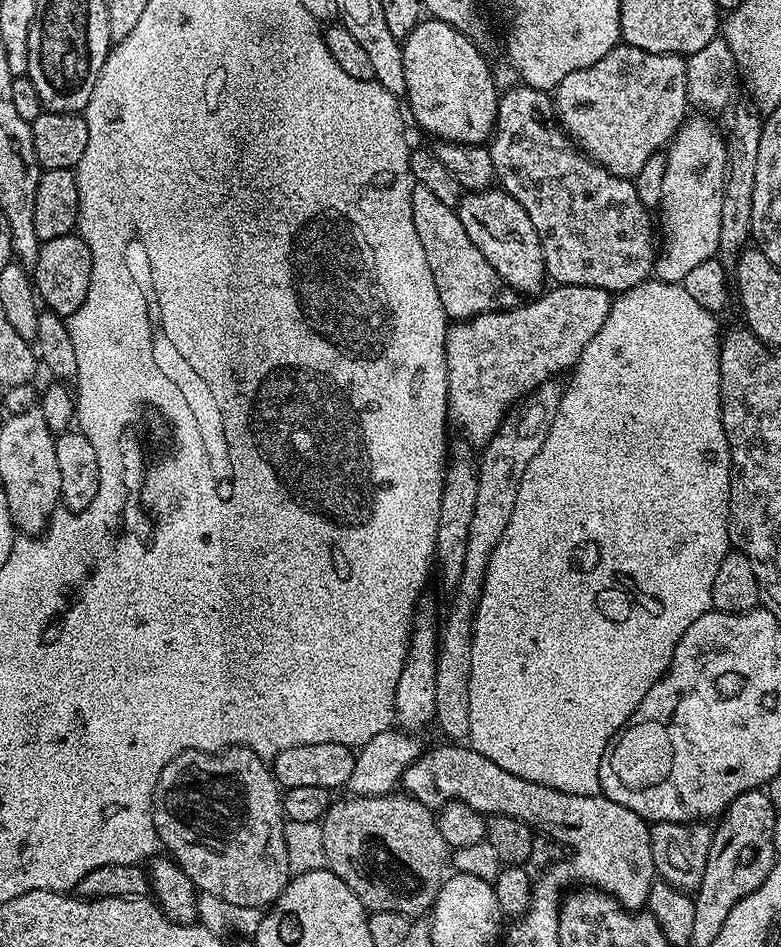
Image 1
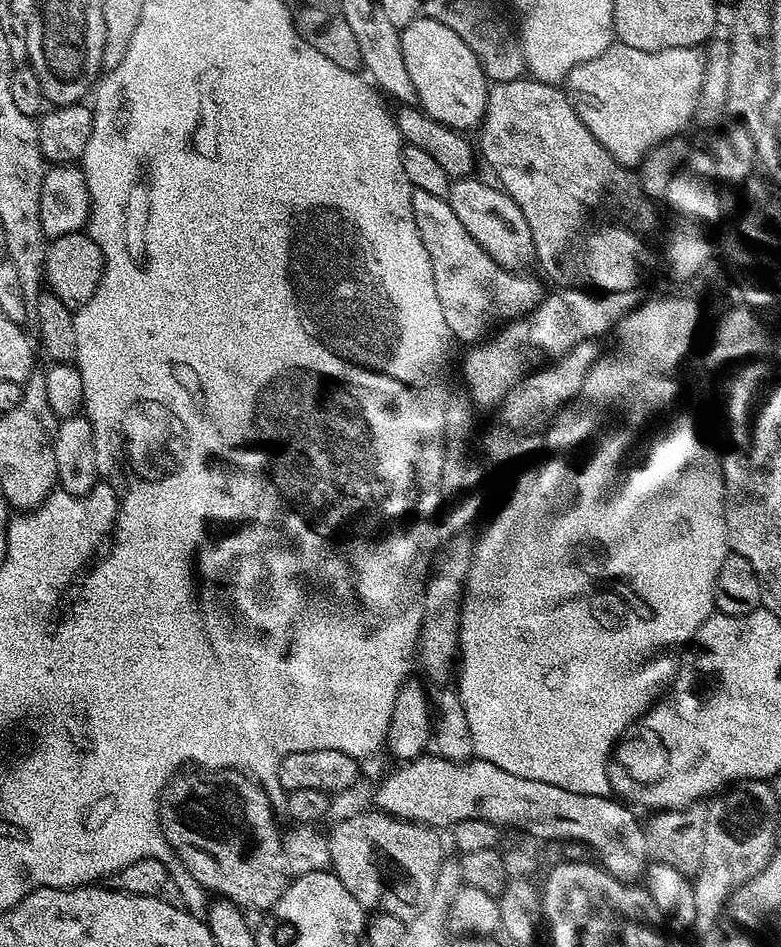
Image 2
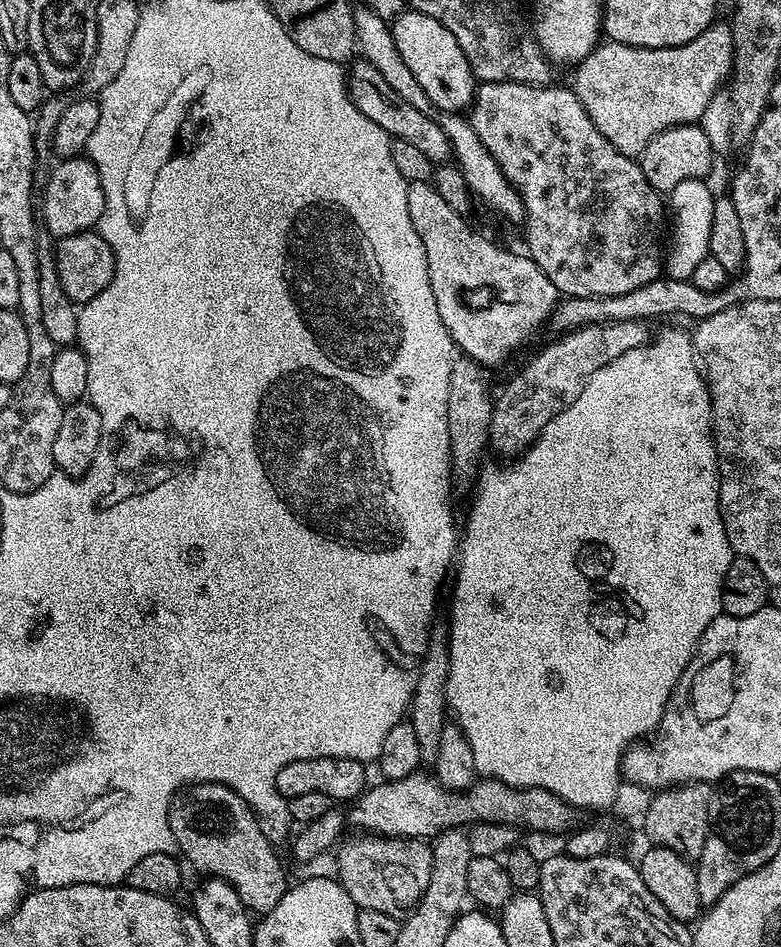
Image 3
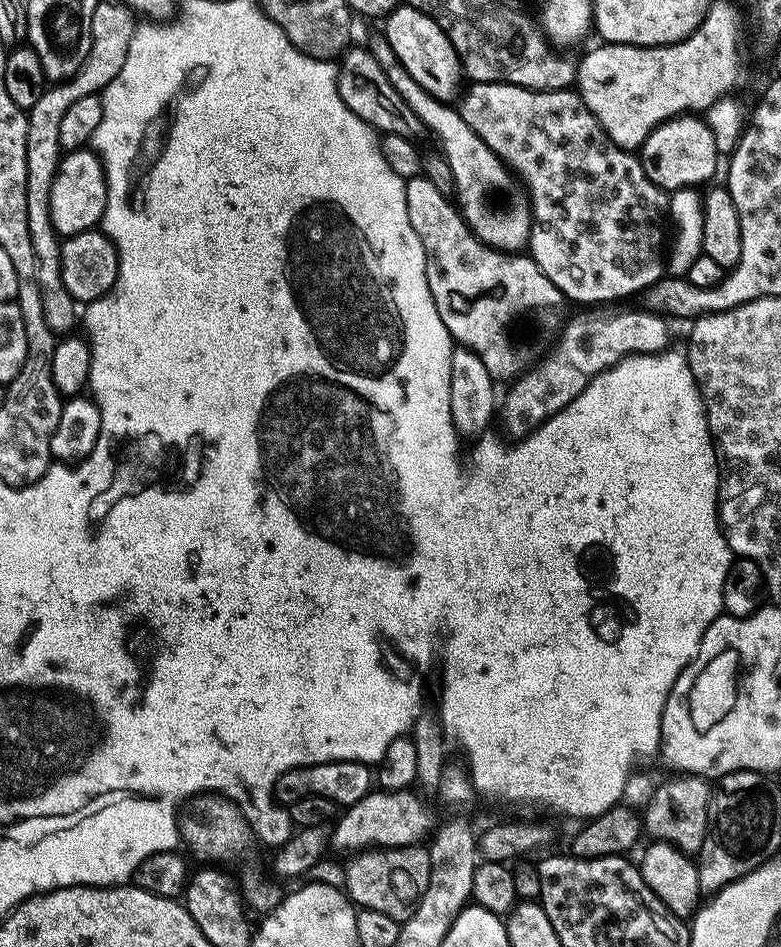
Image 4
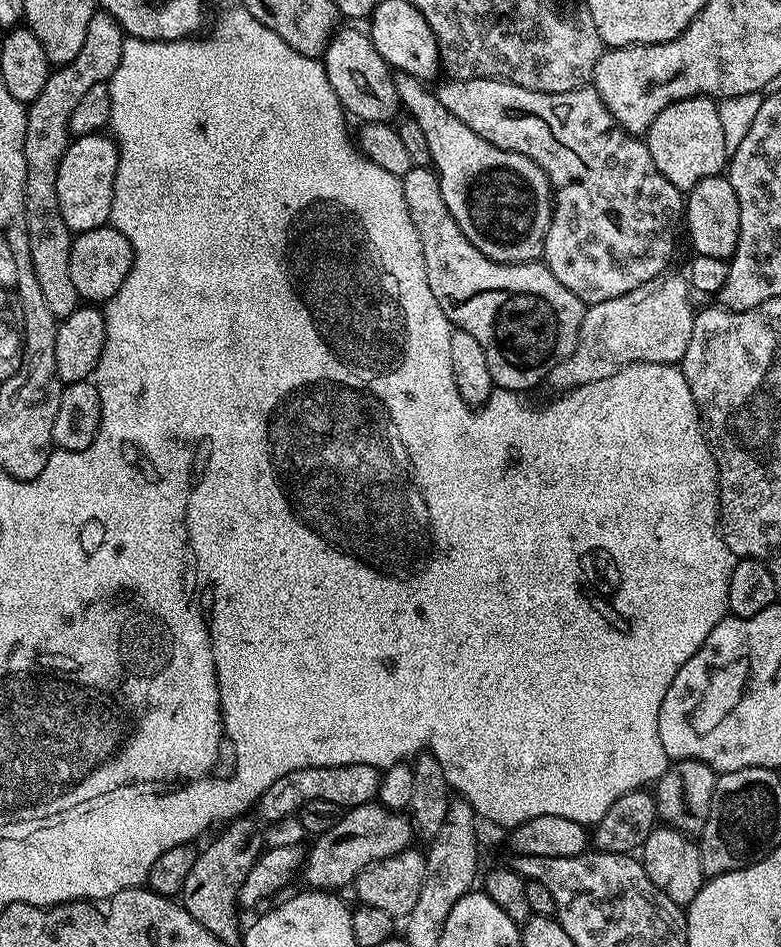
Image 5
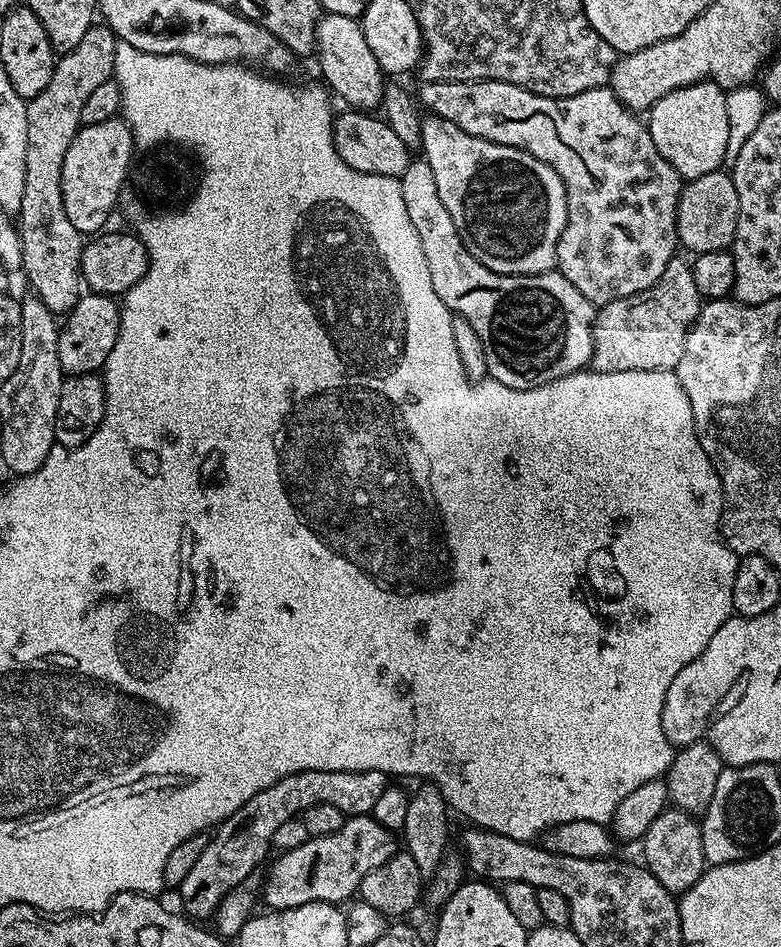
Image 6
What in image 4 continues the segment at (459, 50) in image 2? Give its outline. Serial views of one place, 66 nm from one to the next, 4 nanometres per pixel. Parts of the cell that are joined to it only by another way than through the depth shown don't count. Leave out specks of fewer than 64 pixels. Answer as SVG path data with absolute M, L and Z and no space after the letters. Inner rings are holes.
M407 2L401 3L383 17L382 24L383 39L387 40L390 50L394 50L398 62L406 66L410 78L414 78L414 82L418 82L418 86L422 86L422 90L426 90L434 98L445 102L455 101L461 91L462 69L454 46L450 38L446 38L442 26L438 26L438 22L434 22L434 18L430 18L422 10L411 8Z

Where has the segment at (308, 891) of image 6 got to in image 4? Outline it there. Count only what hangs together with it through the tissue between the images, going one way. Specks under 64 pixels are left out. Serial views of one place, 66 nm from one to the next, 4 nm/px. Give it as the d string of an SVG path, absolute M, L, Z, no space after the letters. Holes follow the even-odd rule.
M373 790L339 813L330 832L330 844L340 852L359 854L377 848L411 848L433 831L432 816L415 791L385 792Z

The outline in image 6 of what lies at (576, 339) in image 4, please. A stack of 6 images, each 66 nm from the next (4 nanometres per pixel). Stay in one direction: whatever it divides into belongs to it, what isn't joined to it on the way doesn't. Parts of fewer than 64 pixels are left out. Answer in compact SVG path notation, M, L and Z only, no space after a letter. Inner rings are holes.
M677 254L673 256L672 261L666 266L666 270L662 274L662 278L658 278L658 282L654 282L654 286L650 286L646 290L638 290L638 294L630 294L626 298L618 298L614 302L603 305L596 313L596 322L592 325L592 358L590 368L593 372L671 372L678 366L678 362L682 362L682 350L686 350L686 338L688 332L695 324L696 319L700 316L702 307L702 298L698 294L698 286L694 286L694 274L692 273L691 263L682 258L683 255Z

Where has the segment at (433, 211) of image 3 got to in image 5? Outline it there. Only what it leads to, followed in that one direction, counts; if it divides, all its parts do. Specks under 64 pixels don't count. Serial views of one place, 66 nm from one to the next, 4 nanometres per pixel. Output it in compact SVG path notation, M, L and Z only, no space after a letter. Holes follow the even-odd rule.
M412 167L402 178L402 194L406 194L410 222L418 230L418 242L422 242L430 291L438 298L438 306L453 329L466 331L482 346L493 385L517 394L527 393L527 388L535 384L543 385L554 368L570 358L578 346L584 301L566 290L543 262L499 264L486 258L458 230L458 222L442 202L440 179L431 167Z

